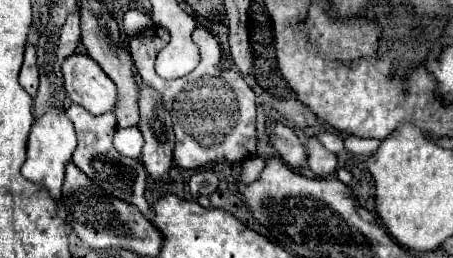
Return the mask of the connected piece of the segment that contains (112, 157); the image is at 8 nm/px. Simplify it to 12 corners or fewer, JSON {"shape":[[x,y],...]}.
{"shape":[[72,103],[72,155],[108,195],[150,215],[140,159],[112,145],[116,117]]}

